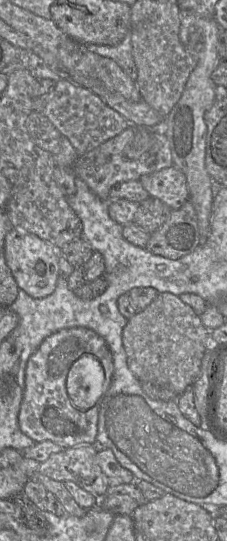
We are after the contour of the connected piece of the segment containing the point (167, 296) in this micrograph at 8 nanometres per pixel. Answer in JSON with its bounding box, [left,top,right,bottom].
[122,292,211,396]

